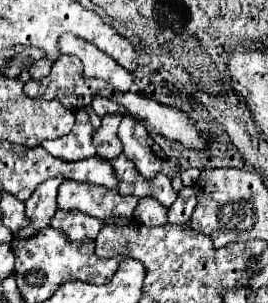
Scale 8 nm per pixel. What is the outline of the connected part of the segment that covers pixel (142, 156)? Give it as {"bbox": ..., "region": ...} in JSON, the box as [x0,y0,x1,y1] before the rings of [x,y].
{"bbox":[118,115,180,179],"region":[[[124,115],[118,127],[118,137],[124,145],[124,155],[136,165],[142,177],[152,179],[160,171],[168,177],[174,177],[176,171],[180,171],[176,157],[166,155],[152,135],[138,121],[134,121],[132,115]]]}

